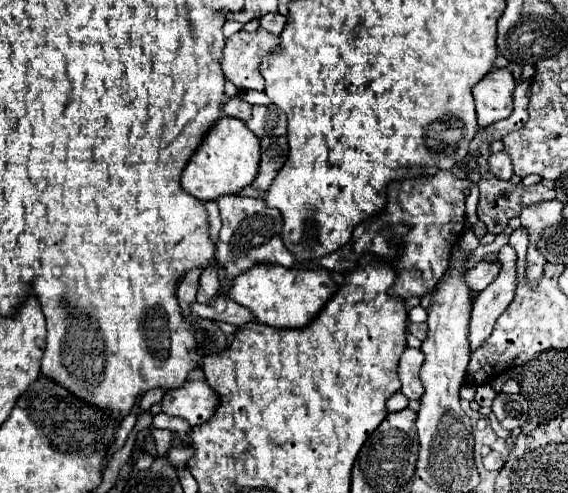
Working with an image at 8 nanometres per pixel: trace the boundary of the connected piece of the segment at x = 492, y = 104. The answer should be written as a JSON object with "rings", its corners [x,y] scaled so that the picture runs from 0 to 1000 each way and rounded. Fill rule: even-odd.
{"rings":[[[868,140],[833,176],[843,258],[857,258],[900,233],[903,181],[907,160],[896,140]]]}

